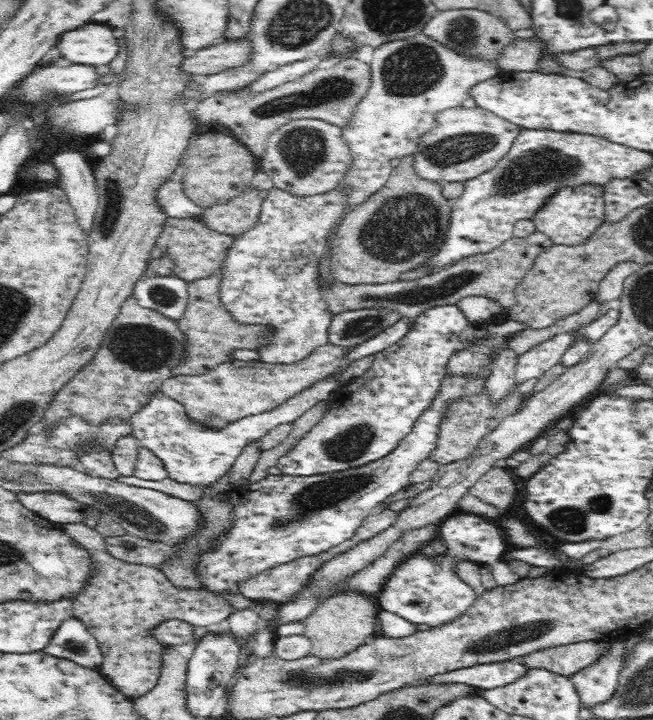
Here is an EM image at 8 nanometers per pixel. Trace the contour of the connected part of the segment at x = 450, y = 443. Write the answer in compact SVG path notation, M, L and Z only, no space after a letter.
M515 383L502 398L491 398L490 390L481 387L480 391L473 391L472 394L445 399L444 406L441 407L440 426L436 430L436 447L431 451L429 459L442 466L468 457L478 447L482 438L498 427L502 418L519 410L524 395L518 391L518 385Z

